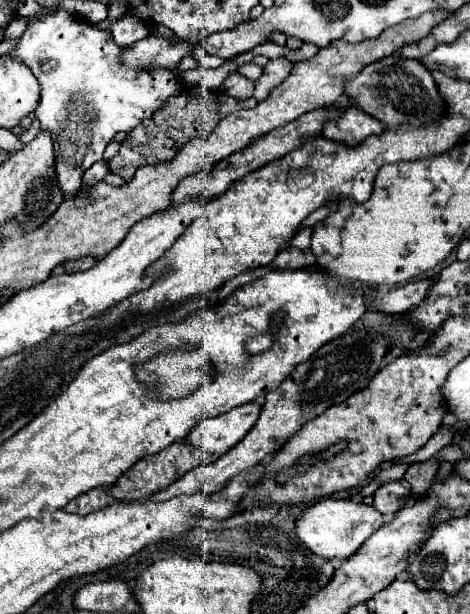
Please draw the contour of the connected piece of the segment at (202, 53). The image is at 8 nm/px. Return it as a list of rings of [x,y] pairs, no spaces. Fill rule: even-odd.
[[[203,45],[195,47],[195,51],[193,51],[193,57],[195,57],[195,59],[201,63],[201,67],[205,67],[205,69],[217,69],[217,67],[221,67],[221,65],[225,63],[225,59],[209,55],[209,53],[205,51],[205,47],[203,47]]]

